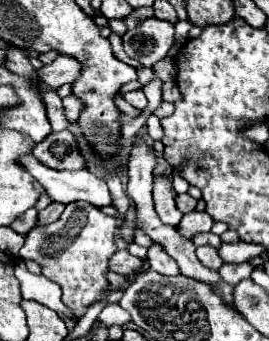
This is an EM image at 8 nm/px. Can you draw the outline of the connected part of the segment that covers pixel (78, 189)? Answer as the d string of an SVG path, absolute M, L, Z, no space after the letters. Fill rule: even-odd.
M30 153L18 157L18 163L46 189L52 201L58 203L74 203L86 201L96 207L110 205L110 191L104 181L88 171L54 171L42 163L38 163Z

